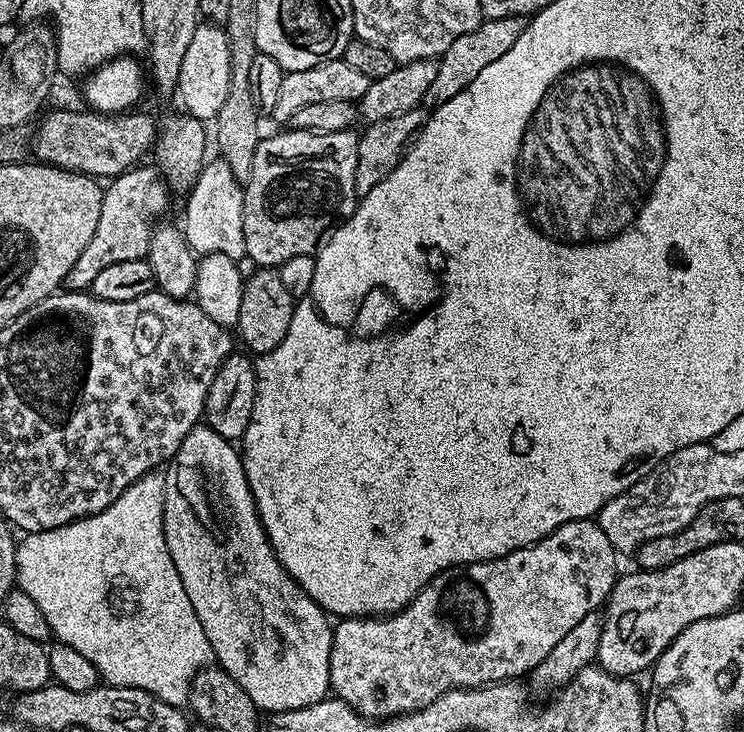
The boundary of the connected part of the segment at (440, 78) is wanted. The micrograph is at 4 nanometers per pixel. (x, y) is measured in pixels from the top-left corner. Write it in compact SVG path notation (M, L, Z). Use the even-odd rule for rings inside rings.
M522 16L485 19L470 34L462 34L461 37L456 38L450 44L449 49L439 57L437 61L438 71L433 81L430 82L429 89L426 90L423 103L427 107L433 108L450 101L454 95L460 94L486 66L490 66L492 62L502 58L503 54L506 54L507 50L514 46L526 24L527 19Z

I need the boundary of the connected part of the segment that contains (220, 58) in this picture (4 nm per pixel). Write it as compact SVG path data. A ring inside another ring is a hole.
M202 22L194 30L194 39L190 41L186 55L182 57L182 74L178 74L176 83L176 92L184 103L183 111L194 114L201 122L215 121L218 110L222 110L222 105L226 102L228 91L230 91L230 42L226 42L226 34L221 25Z

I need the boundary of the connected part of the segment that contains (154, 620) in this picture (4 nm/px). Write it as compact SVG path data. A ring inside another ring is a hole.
M159 471L147 472L106 510L54 530L29 532L23 539L16 545L16 584L41 608L53 637L90 658L105 685L146 690L154 698L183 709L192 679L209 667L214 657L210 638L190 606L186 586L182 586L174 558L170 558L170 546L166 546L164 476Z

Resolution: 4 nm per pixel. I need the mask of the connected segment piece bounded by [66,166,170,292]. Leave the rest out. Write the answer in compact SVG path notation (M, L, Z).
M144 167L130 168L107 181L94 238L90 238L86 250L82 250L82 258L78 258L74 266L70 266L66 284L71 291L83 292L91 289L96 275L106 270L106 266L114 266L114 262L134 262L147 257L153 227L168 208L170 189L159 168Z

